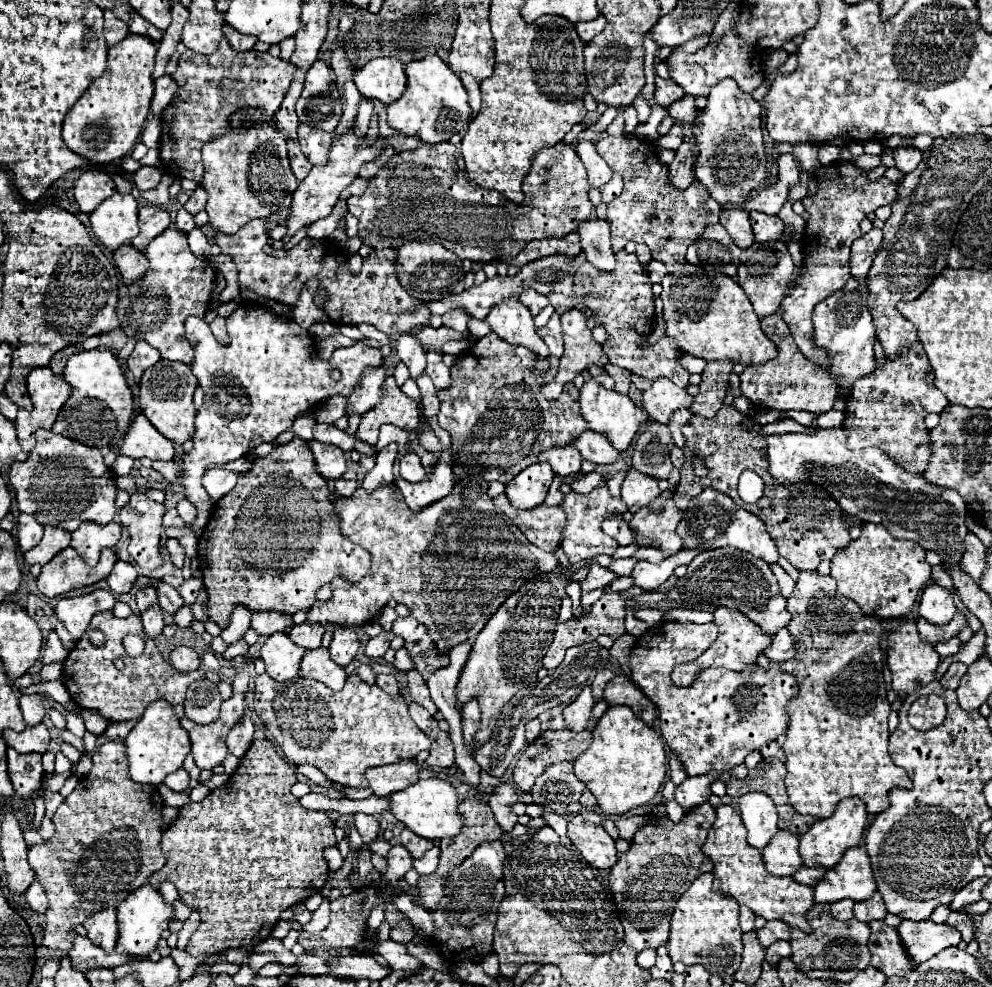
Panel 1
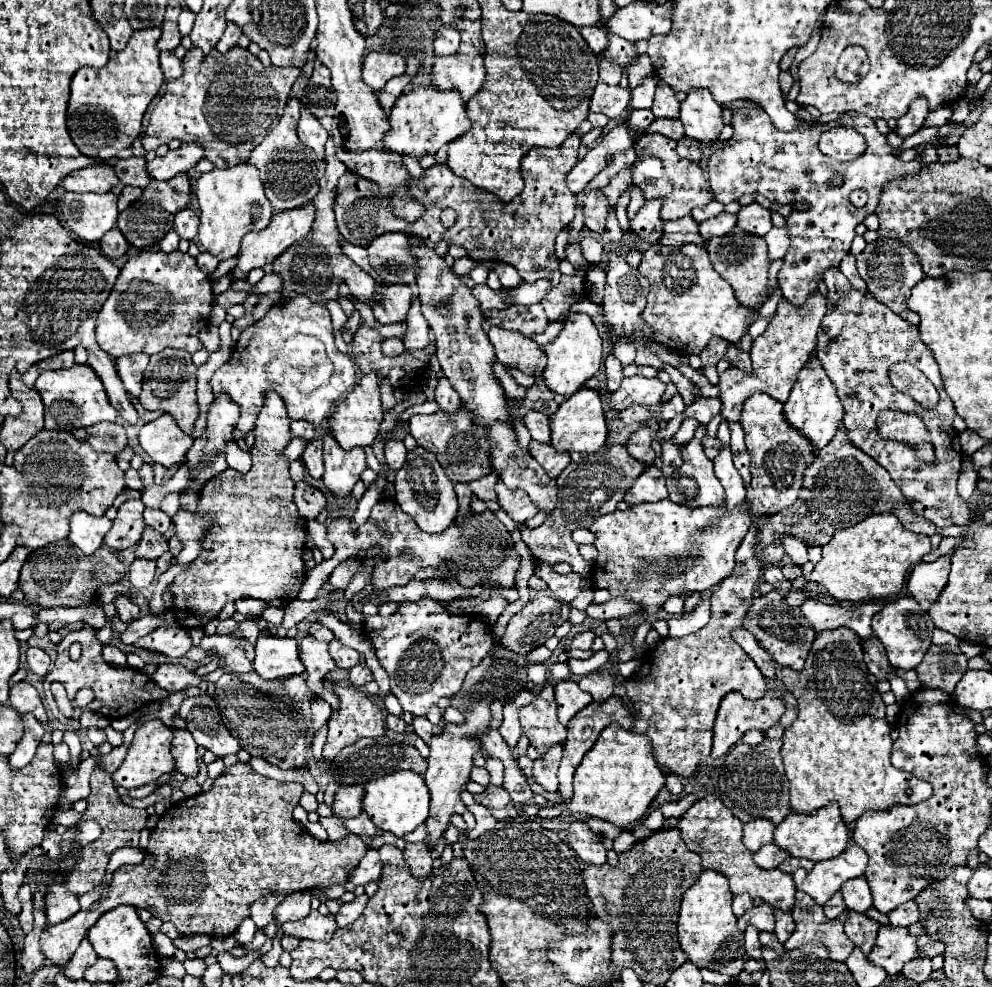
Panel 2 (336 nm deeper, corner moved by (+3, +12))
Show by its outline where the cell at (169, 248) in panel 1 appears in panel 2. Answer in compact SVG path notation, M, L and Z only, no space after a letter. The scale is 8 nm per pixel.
M159 247L143 249L129 257L117 283L97 317L97 343L113 359L147 353L155 355L167 347L179 347L189 353L203 349L199 331L209 325L213 309L213 291L209 275L189 253L165 253Z

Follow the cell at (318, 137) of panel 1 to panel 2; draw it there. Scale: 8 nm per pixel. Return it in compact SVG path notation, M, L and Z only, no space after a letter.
M307 111L301 113L299 125L297 125L297 135L309 149L313 149L319 155L319 159L323 159L323 153L325 153L323 145L325 145L329 133L323 129L323 125L311 113L307 113Z

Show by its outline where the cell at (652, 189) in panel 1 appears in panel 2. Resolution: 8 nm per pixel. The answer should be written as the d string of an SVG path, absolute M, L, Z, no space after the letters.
M591 191L591 193L583 195L581 203L585 205L585 225L591 231L603 235L605 223L607 223L607 213L609 213L607 197L603 195L603 191Z

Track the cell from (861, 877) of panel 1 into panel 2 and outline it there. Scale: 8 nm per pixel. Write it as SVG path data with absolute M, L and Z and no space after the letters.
M851 843L841 855L819 861L811 871L797 869L793 873L795 887L815 899L815 903L825 905L845 881L851 877L861 877L867 867L867 855L865 851Z

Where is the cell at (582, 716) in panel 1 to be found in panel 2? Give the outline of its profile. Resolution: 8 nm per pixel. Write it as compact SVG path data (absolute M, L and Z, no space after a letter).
M559 681L555 685L555 699L559 707L559 721L567 725L583 707L587 707L593 699L587 695L575 681Z

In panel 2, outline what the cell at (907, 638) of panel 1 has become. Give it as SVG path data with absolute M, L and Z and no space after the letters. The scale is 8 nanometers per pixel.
M899 597L895 601L885 603L883 609L873 615L871 627L875 637L883 643L887 651L889 663L897 669L915 669L923 661L923 655L931 645L931 635L935 629L929 615L911 597Z

